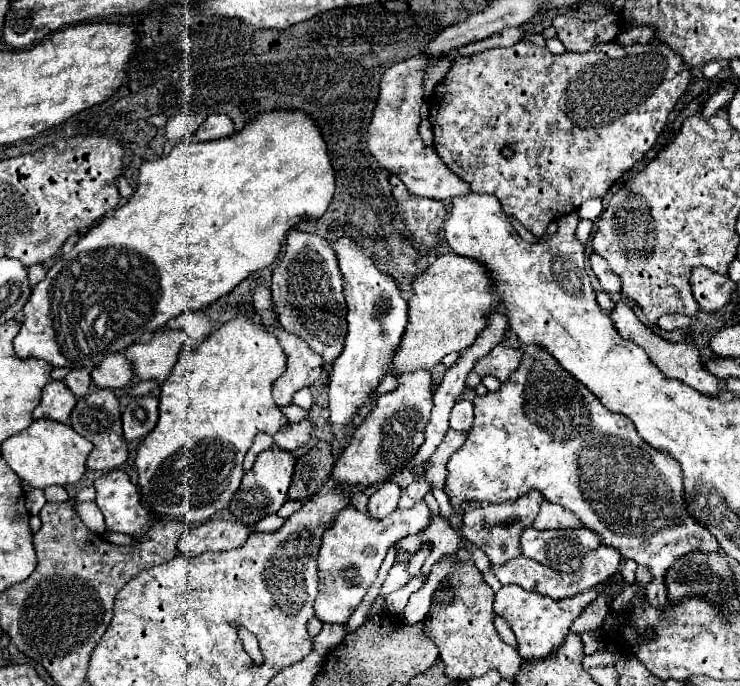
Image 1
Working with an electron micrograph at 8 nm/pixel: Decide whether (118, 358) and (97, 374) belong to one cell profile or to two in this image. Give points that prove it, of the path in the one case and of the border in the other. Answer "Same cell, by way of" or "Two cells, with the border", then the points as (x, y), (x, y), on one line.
Same cell, by way of (108, 372)

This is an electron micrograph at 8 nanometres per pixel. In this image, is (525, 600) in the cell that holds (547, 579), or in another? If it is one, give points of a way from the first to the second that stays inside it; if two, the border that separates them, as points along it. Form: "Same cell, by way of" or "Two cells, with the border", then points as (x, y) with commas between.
Two cells, with the border (504, 586), (511, 584), (519, 585), (526, 589), (526, 591), (540, 593), (540, 595), (551, 597), (556, 601), (569, 599), (585, 591)

